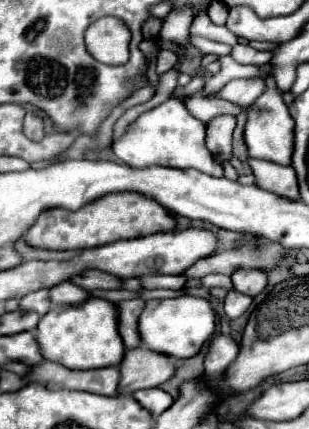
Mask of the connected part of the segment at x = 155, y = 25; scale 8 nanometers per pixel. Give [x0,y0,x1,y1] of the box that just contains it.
[144,18,162,38]

